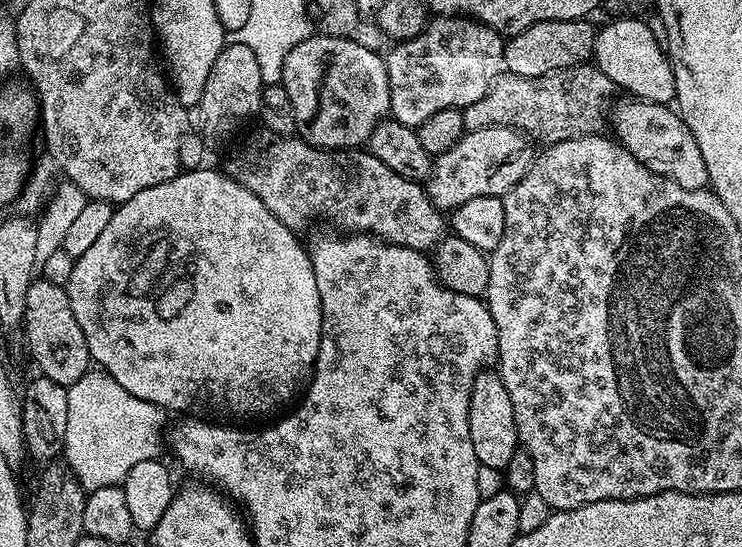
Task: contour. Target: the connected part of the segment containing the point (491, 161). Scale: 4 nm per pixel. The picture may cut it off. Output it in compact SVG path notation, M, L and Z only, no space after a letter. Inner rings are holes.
M483 128L477 132L465 131L464 137L450 150L435 157L432 173L426 181L430 202L438 209L451 210L470 202L470 198L498 196L503 198L528 173L534 159L529 137L514 128Z

